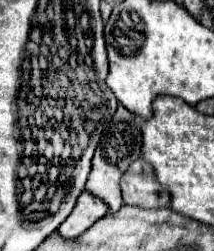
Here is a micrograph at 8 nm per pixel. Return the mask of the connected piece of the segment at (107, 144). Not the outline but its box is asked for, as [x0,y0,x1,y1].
[86,105,142,211]

